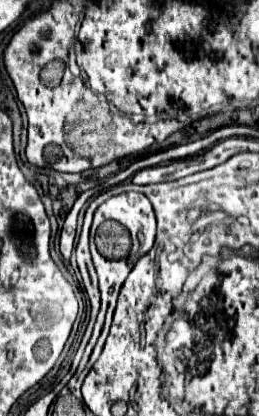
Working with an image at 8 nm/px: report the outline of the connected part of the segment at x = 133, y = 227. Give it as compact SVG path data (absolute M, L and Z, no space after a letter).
M122 193L110 197L98 207L100 221L114 219L122 223L132 235L132 247L136 245L136 257L150 251L156 235L156 219L150 201L142 193Z

